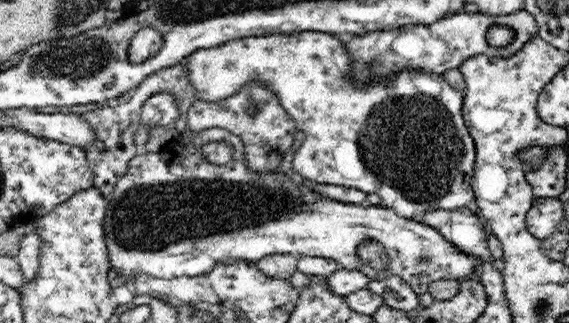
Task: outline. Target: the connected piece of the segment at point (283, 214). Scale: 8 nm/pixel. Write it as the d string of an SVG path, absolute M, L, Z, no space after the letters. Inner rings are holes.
M213 128L199 132L195 137L195 140L191 141L189 147L191 148L191 151L183 151L183 155L171 159L169 163L167 163L167 161L161 161L161 159L157 157L157 153L140 151L130 161L127 173L124 173L123 178L115 185L115 189L113 189L113 193L111 193L111 196L109 197L111 201L108 203L106 217L103 221L103 228L106 229L107 253L109 253L110 256L111 268L114 269L115 273L119 273L119 275L124 276L130 282L140 273L147 273L153 275L153 277L159 277L159 279L173 279L174 277L183 277L183 275L187 275L187 277L197 277L197 275L201 275L202 273L209 273L215 265L237 260L256 262L262 257L275 254L293 254L294 256L299 257L325 257L337 261L343 268L361 271L361 273L371 280L382 280L386 278L384 270L383 273L379 273L379 271L371 269L369 265L363 265L363 263L359 261L359 257L357 257L357 249L359 249L361 241L367 241L367 239L375 239L377 243L383 245L385 253L389 255L390 259L387 270L389 269L390 271L393 271L395 275L403 278L403 281L407 282L409 287L411 287L417 295L427 292L427 289L434 281L443 279L461 281L464 277L473 275L473 273L477 271L477 267L481 267L482 269L482 265L485 264L485 262L483 262L481 258L475 256L475 254L466 254L463 253L462 250L458 250L450 241L446 240L446 237L443 237L442 233L439 233L438 230L432 228L430 225L417 219L412 220L411 218L399 217L399 214L395 213L395 210L391 208L377 205L363 207L362 204L344 204L340 201L329 200L328 197L323 197L320 193L313 192L309 188L293 184L280 170L277 173L263 173L262 176L259 173L252 172L247 167L247 164L244 163L244 145L240 140L240 137L225 129ZM215 141L228 143L233 148L233 157L223 165L207 162L207 160L203 158L203 154L201 154L201 147L203 147L205 143L215 143Z

